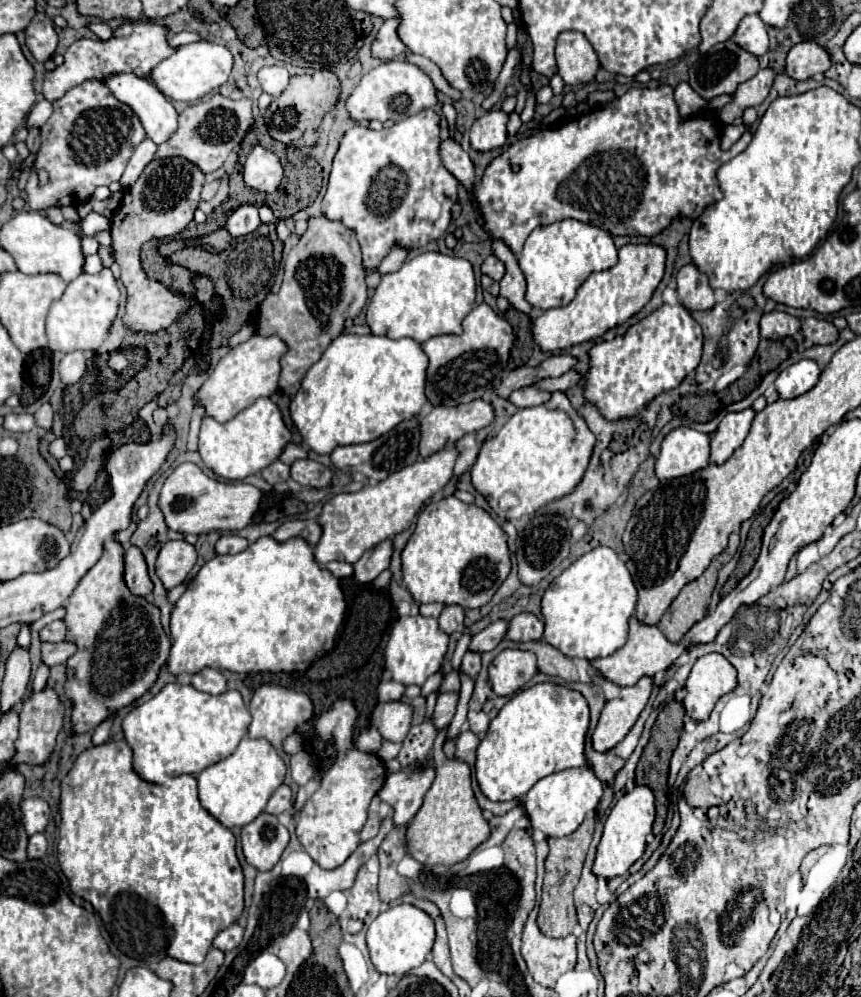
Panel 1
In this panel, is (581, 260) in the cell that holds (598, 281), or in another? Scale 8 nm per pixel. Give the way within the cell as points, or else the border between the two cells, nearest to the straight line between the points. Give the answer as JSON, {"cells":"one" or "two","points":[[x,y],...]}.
{"cells":"two","points":[[544,311],[562,308],[570,304],[579,286],[594,271],[603,271],[615,266],[618,260],[618,249]]}

